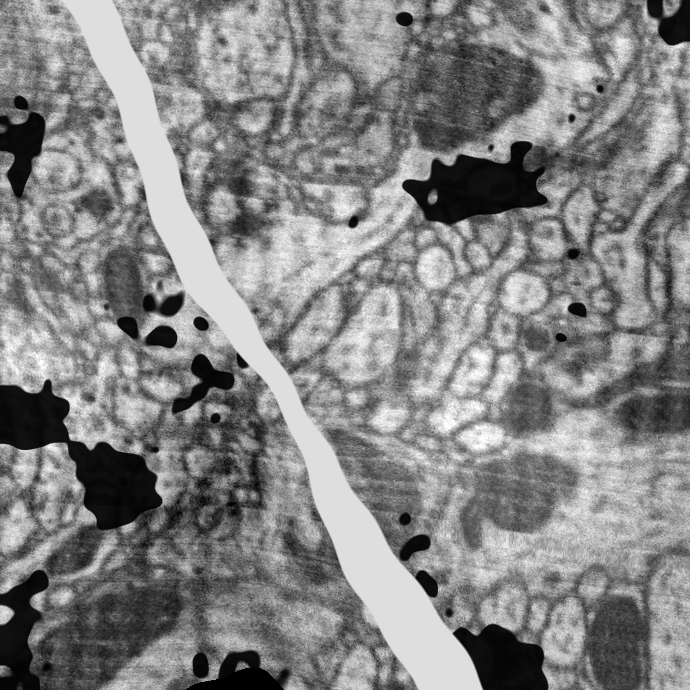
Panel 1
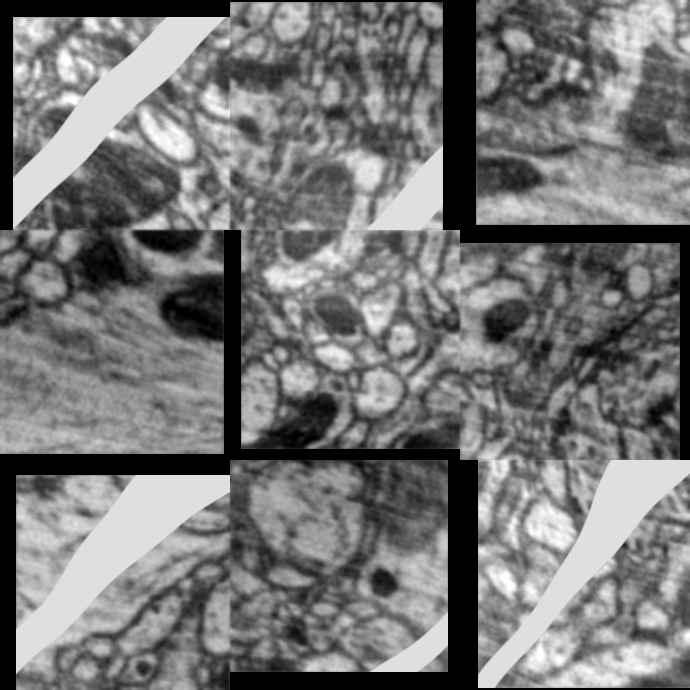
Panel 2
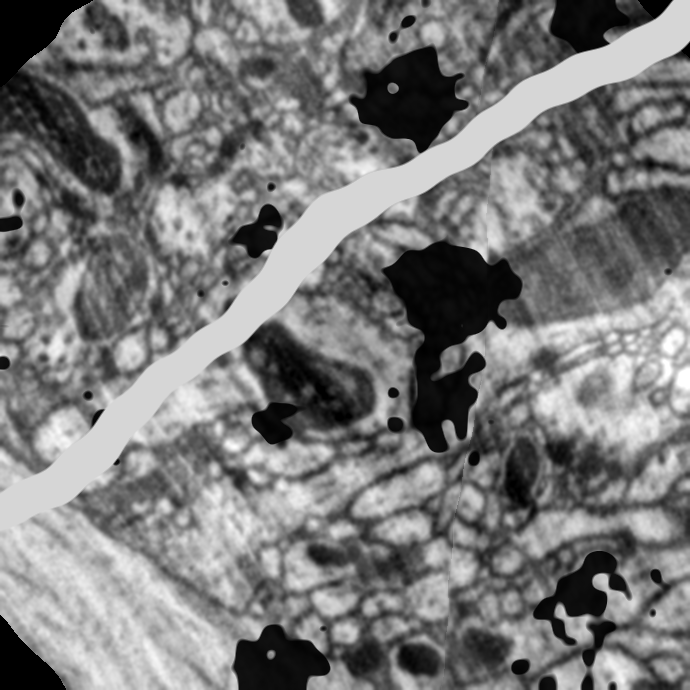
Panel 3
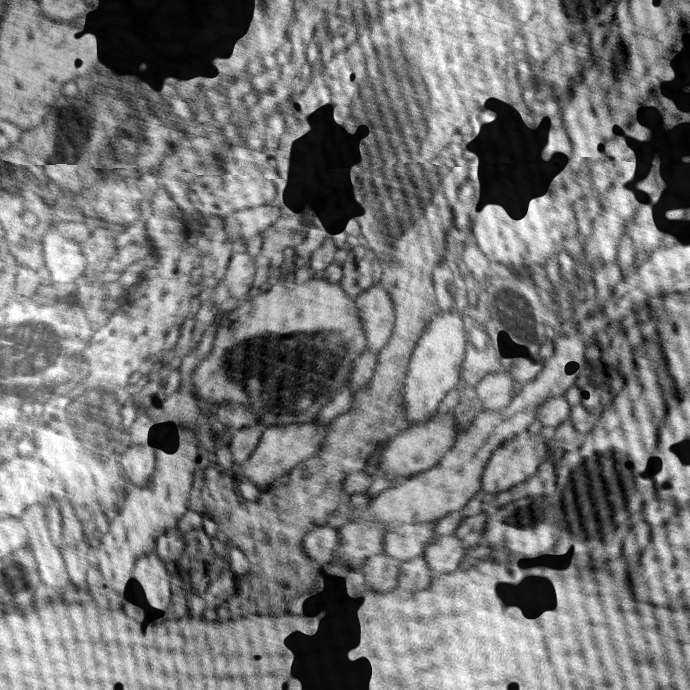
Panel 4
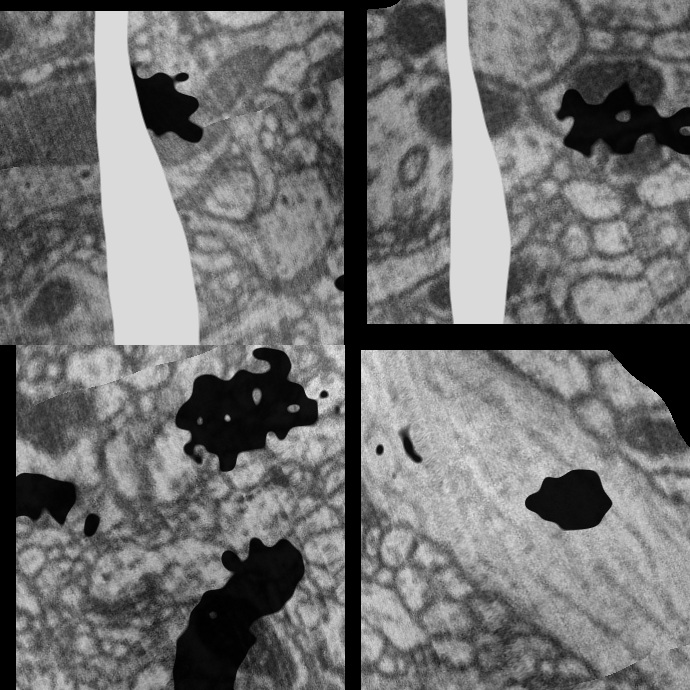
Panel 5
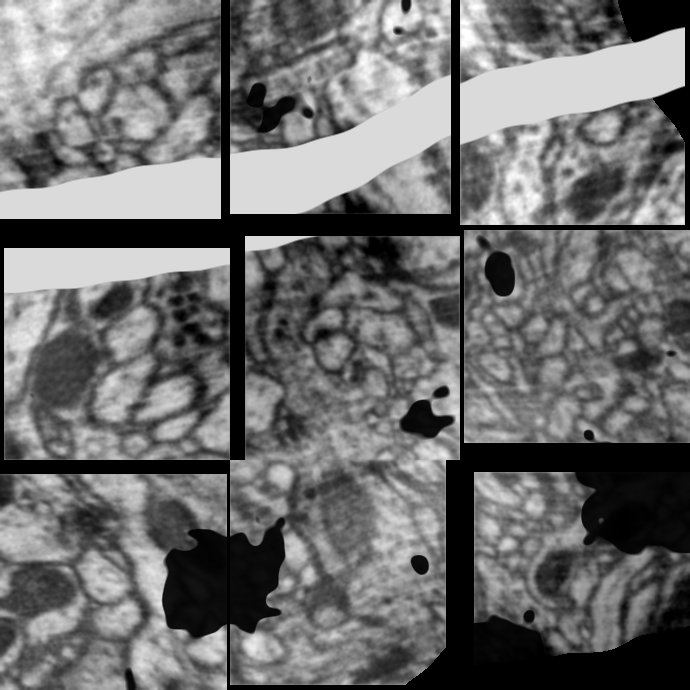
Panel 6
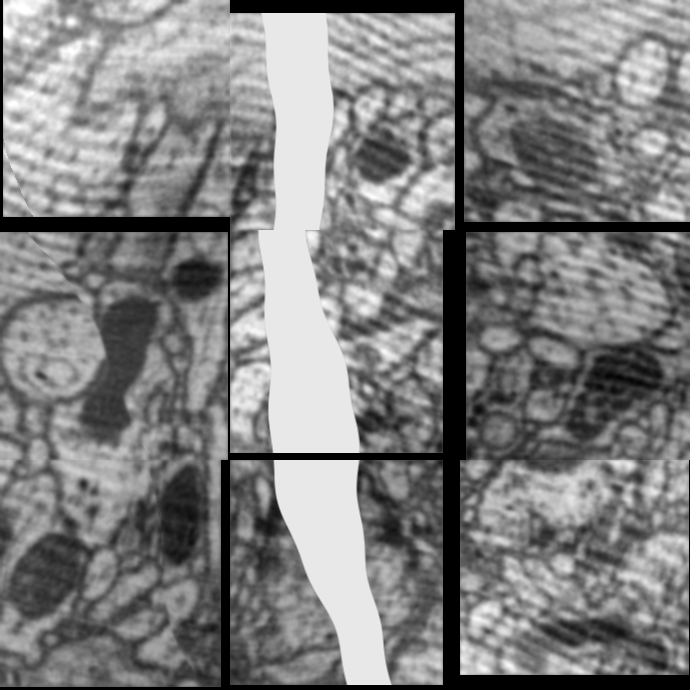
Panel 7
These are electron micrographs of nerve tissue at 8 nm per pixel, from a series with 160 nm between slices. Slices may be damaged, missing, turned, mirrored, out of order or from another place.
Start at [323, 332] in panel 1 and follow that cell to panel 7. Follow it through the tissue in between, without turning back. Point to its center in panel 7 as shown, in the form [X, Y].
[516, 237]

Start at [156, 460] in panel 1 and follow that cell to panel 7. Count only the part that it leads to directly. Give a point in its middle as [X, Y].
[643, 72]

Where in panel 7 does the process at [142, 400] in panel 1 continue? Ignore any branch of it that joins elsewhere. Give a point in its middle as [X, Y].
[665, 211]

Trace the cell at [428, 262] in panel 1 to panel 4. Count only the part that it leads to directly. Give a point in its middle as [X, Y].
[421, 449]

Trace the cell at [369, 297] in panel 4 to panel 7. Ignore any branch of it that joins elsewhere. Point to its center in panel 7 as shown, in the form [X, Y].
[437, 366]

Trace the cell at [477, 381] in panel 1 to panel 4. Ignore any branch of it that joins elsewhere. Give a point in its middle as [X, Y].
[407, 541]

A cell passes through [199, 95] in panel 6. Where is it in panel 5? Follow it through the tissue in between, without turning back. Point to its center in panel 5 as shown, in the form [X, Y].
[385, 609]

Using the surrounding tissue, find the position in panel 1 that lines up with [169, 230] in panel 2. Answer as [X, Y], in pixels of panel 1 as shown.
[568, 361]

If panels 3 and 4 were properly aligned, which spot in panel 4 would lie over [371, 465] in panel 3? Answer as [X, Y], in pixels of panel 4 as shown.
[380, 396]

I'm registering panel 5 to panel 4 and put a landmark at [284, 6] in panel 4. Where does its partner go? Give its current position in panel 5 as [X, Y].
[17, 297]

